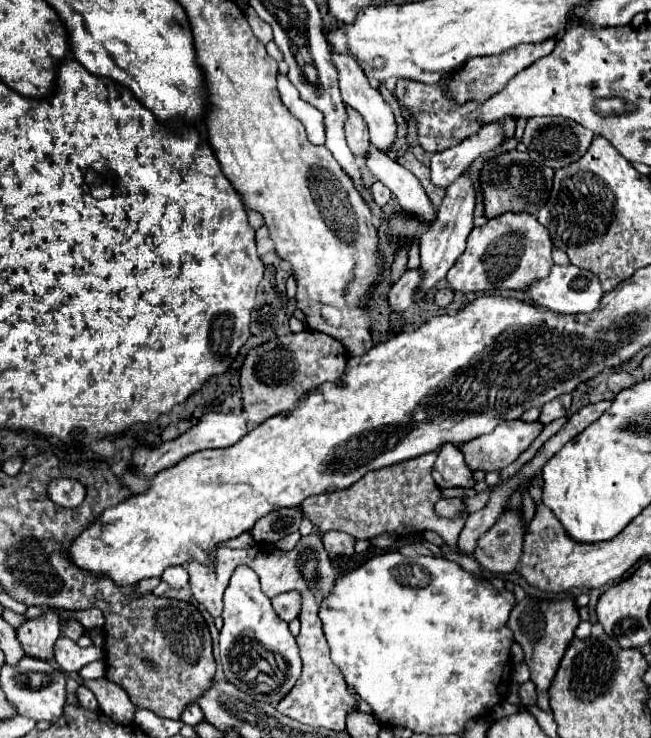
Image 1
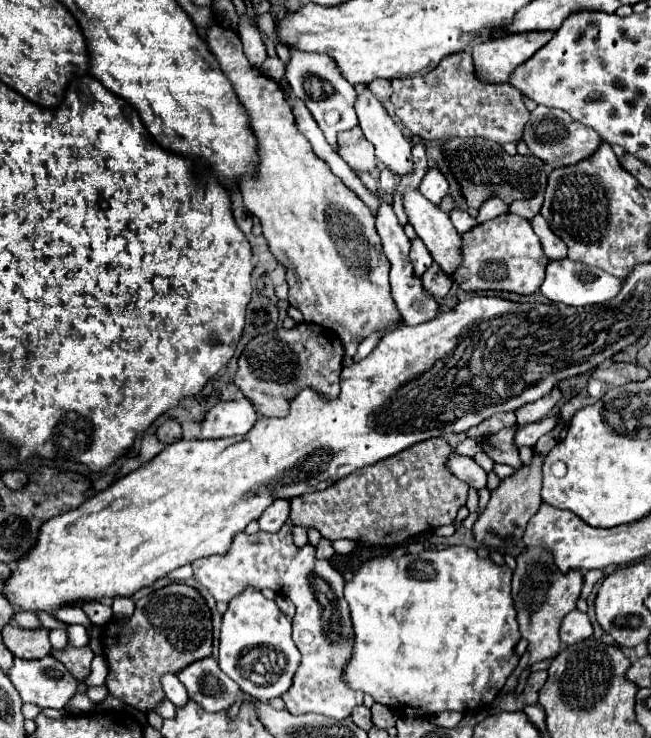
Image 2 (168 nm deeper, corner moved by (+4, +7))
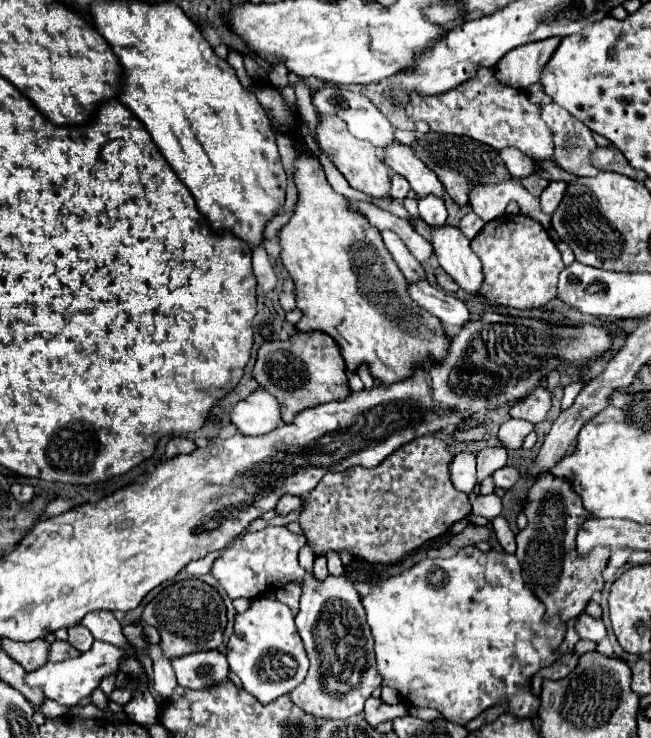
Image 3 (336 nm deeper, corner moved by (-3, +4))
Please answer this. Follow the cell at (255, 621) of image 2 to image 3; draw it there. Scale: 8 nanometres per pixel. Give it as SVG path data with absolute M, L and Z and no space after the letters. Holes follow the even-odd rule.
M256 598L244 614L236 616L234 632L228 640L228 664L242 680L242 688L268 704L282 694L290 694L308 672L308 658L298 636L292 610L272 598Z

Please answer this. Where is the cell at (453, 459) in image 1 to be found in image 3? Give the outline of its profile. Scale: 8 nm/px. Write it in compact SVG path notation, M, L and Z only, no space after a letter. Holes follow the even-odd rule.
M504 466L494 472L494 484L498 488L510 490L518 480L520 480L520 470L516 466Z

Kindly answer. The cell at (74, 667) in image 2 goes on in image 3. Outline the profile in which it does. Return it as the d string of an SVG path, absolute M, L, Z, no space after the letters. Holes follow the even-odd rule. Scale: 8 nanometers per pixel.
M56 640L52 646L50 646L50 654L48 654L48 660L50 662L60 662L64 658L74 658L78 656L80 652L70 644L70 642L60 642Z

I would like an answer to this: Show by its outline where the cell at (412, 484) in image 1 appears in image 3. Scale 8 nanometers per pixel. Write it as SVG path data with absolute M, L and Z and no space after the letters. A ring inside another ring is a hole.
M420 436L400 446L376 468L354 466L346 472L328 472L314 492L304 498L304 510L298 522L302 526L306 544L312 546L316 556L326 556L332 550L336 554L348 552L370 564L394 564L402 560L412 550L448 532L454 522L470 516L472 512L468 494L458 492L450 482L450 460L452 454L442 440L434 436Z

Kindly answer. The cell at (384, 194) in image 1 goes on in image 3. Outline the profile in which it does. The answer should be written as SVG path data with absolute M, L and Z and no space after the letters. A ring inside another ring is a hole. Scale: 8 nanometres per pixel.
M394 174L394 176L392 176L392 190L390 190L390 196L392 196L394 200L404 200L406 194L408 194L408 190L410 190L408 180L404 180L402 176Z

